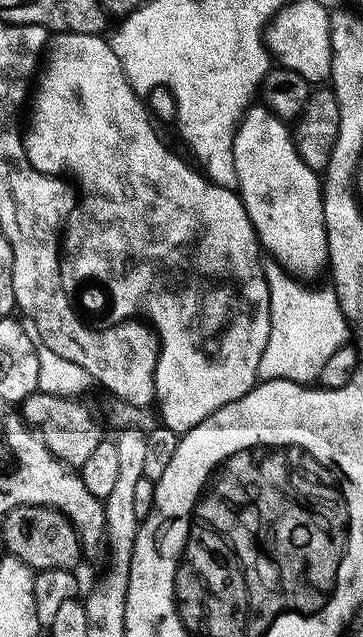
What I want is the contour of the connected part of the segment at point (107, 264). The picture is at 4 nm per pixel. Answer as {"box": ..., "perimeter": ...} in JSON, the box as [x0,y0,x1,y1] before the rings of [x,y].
{"box":[21,34,271,435],"perimeter":[[[54,34],[50,38],[45,60],[37,77],[38,81],[39,90],[36,93],[34,90],[33,93],[35,106],[31,109],[31,122],[28,125],[26,122],[25,132],[21,137],[23,154],[27,157],[28,164],[37,171],[46,173],[49,177],[66,175],[72,182],[75,180],[74,184],[81,194],[81,213],[83,209],[83,221],[68,220],[61,237],[59,263],[61,283],[75,281],[75,277],[103,277],[103,281],[111,285],[111,293],[115,293],[115,317],[120,317],[122,321],[129,321],[140,315],[146,318],[159,338],[159,358],[155,364],[153,397],[157,405],[159,401],[159,413],[163,416],[162,424],[177,435],[187,433],[193,427],[197,427],[197,423],[213,415],[213,411],[244,397],[257,384],[261,355],[265,355],[265,343],[269,343],[271,316],[269,315],[269,287],[263,274],[265,261],[261,256],[261,246],[259,238],[255,236],[255,228],[252,227],[243,201],[235,189],[215,185],[207,180],[198,168],[190,164],[187,166],[181,158],[167,150],[166,143],[155,134],[156,126],[149,116],[146,104],[131,90],[134,89],[132,82],[128,81],[117,55],[113,55],[110,44],[100,34]]]}

